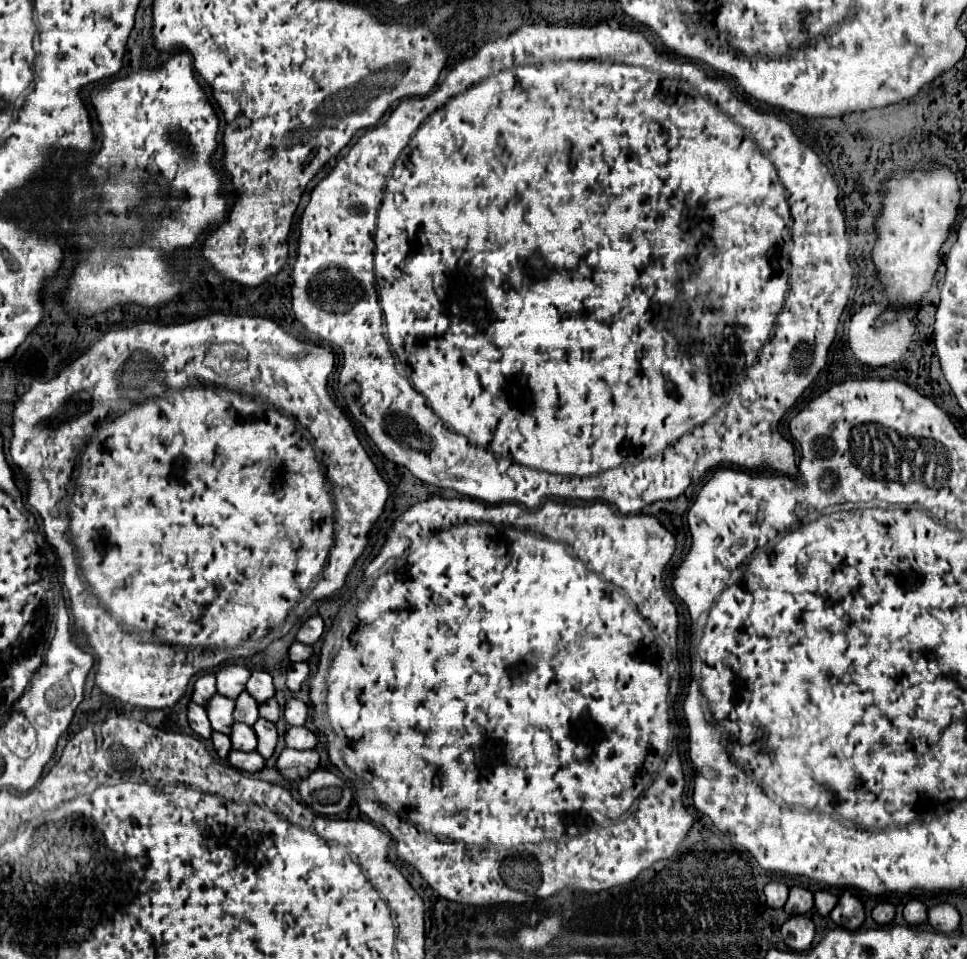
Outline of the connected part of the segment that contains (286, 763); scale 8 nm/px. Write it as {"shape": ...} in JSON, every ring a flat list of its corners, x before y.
{"shape":[[285,748,277,758,277,770,289,780,303,780,319,766,319,754,315,750,291,750]]}

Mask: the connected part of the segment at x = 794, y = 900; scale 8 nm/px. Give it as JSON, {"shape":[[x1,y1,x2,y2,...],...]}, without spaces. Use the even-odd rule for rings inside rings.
{"shape":[[801,886,789,888,789,898,785,902,785,912,789,916,797,914,807,914,813,908,813,894]]}

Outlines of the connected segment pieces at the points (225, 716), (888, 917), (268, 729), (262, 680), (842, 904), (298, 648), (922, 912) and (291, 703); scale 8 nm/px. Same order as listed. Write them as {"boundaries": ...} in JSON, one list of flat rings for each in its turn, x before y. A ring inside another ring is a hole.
{"boundaries":[[[215,694,205,710,207,710,207,716,209,716,209,722,211,722,211,728,215,732,223,732,223,734,229,734,231,730,231,724,233,724,233,718,231,718,231,712,235,708,235,702,231,698,225,698,221,694]],[[879,902,873,908,873,920,879,924,889,924,895,918,895,906,891,902]],[[259,718,253,724,253,730,257,734,257,752,263,758,269,758,273,754,275,744,277,744,277,728,275,728,275,724,265,720,265,718]],[[253,670,245,690,247,690,257,702,265,702,265,700,269,700,269,698,275,694,271,674,269,674,269,672,263,672,263,670]],[[845,890,839,896,837,906,831,910,831,918,835,924,839,924,841,928,851,928,857,930,863,924,863,902,849,890]],[[293,642,289,646,289,660,291,662,305,662,311,656,311,646,301,644,301,642]],[[909,900,905,904,905,910,903,910,903,916,909,924,919,924,919,922,925,922,925,916,927,916,927,906,921,902,921,900]],[[291,698,283,708,283,716,291,726,303,726,307,720,307,706,301,700]]]}

